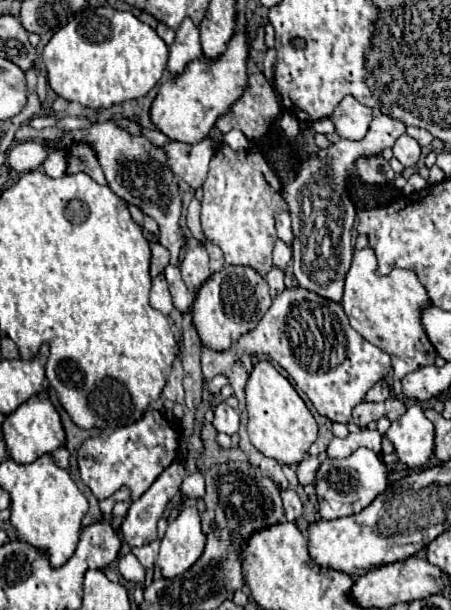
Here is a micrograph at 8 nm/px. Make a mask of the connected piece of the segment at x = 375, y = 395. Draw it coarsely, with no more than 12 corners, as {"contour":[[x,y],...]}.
{"contour":[[379,381],[367,401],[385,401],[391,395],[387,381]]}

